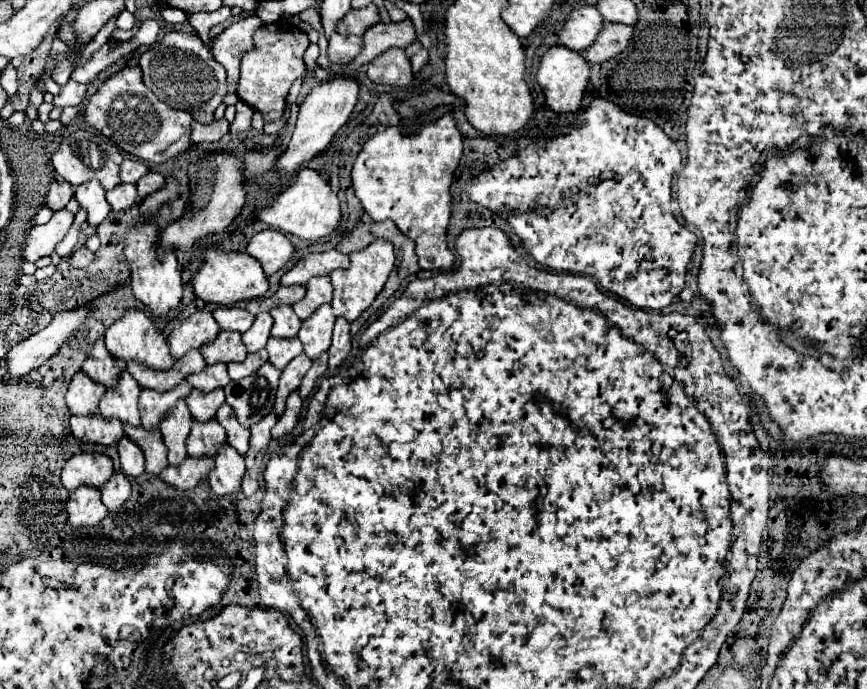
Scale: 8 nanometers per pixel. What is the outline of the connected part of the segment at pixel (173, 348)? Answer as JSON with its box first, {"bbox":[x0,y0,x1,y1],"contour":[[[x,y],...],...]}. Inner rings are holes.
{"bbox":[168,312,220,360],"contour":[[[194,312],[184,324],[180,324],[168,338],[170,354],[180,360],[188,350],[200,350],[220,334],[220,328],[210,312]]]}

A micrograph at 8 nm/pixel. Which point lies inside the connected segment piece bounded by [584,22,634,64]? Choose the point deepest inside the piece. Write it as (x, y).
(616, 37)

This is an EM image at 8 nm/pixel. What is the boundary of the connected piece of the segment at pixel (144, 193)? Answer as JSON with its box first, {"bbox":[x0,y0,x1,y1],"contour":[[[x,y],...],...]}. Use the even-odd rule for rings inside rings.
{"bbox":[136,172,166,198],"contour":[[[158,172],[148,174],[148,178],[142,178],[142,180],[136,184],[140,198],[148,198],[150,194],[158,192],[158,190],[164,188],[164,186],[166,186],[166,180],[164,180],[164,176],[158,174]]]}

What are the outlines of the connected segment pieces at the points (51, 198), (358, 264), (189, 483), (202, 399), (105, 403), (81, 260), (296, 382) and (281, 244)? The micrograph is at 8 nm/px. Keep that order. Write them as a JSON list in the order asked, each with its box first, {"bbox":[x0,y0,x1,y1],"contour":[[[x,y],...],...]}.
[{"bbox":[46,180,74,212],"contour":[[[56,180],[56,182],[50,184],[50,190],[48,190],[48,194],[46,194],[46,204],[48,204],[48,208],[54,210],[54,212],[56,212],[56,210],[62,210],[62,208],[66,208],[68,200],[72,198],[72,194],[74,194],[74,188],[68,186],[68,182]]]},{"bbox":[330,240,396,322],"contour":[[[376,240],[362,252],[350,254],[350,268],[348,270],[334,270],[330,274],[332,286],[334,286],[334,300],[332,300],[334,314],[346,318],[348,322],[354,322],[366,308],[370,308],[376,294],[380,294],[390,272],[394,270],[394,262],[396,262],[396,256],[394,256],[392,244],[386,240]]]},{"bbox":[160,458,214,490],"contour":[[[188,458],[182,466],[168,466],[160,478],[176,490],[194,490],[204,478],[210,476],[212,468],[214,458],[200,458],[200,462],[192,462],[192,458]]]},{"bbox":[186,388,224,424],"contour":[[[220,388],[212,394],[200,394],[200,392],[192,390],[192,394],[186,398],[186,404],[192,414],[192,420],[206,424],[216,416],[218,408],[224,404],[224,390]]]},{"bbox":[98,370,140,426],"contour":[[[124,370],[120,376],[120,382],[116,384],[116,390],[108,390],[104,394],[98,414],[106,420],[116,418],[124,424],[140,426],[138,396],[140,396],[140,386],[136,386],[136,380]]]},{"bbox":[70,246,94,268],"contour":[[[84,246],[84,248],[78,248],[78,250],[70,256],[70,266],[72,266],[72,268],[86,268],[92,260],[94,260],[94,254]]]},{"bbox":[274,354,312,416],"contour":[[[300,354],[298,358],[294,358],[294,360],[282,370],[280,386],[278,386],[276,402],[274,402],[274,412],[276,412],[276,416],[282,416],[288,394],[294,392],[294,390],[298,390],[302,378],[304,378],[306,372],[310,370],[310,366],[312,366],[312,360],[310,360],[310,358],[304,358],[304,356]]]},{"bbox":[246,230,294,276],"contour":[[[264,230],[250,240],[246,252],[262,264],[266,276],[272,276],[292,260],[294,244],[282,232]]]}]

